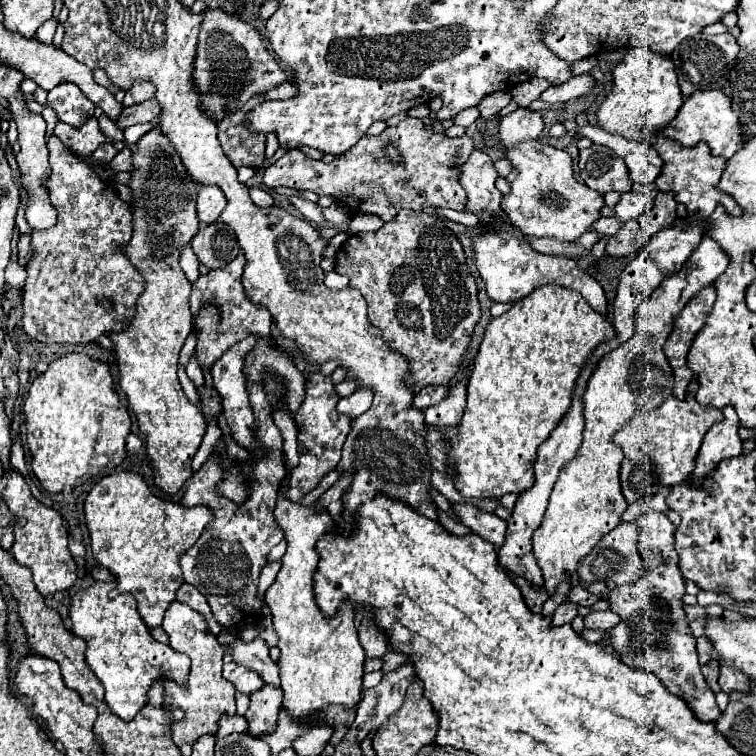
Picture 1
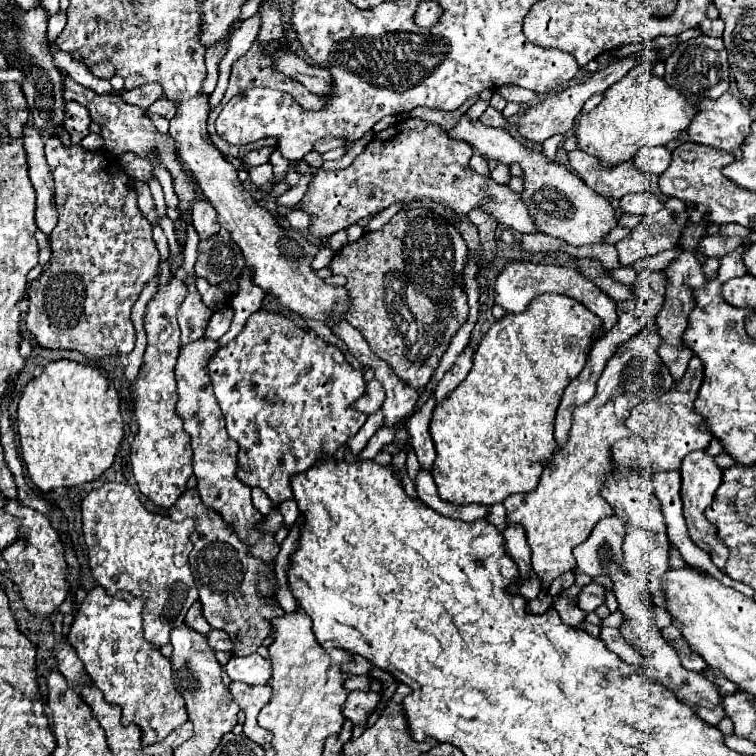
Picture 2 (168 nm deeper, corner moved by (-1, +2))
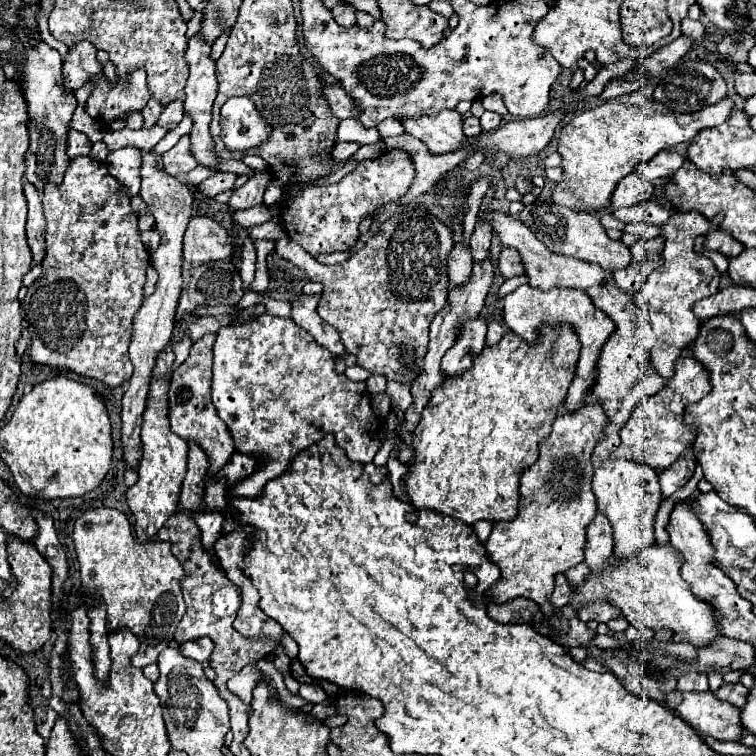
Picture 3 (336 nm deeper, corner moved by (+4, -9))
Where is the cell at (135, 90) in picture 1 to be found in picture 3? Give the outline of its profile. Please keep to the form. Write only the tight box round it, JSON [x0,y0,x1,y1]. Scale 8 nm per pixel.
[142,97,162,127]

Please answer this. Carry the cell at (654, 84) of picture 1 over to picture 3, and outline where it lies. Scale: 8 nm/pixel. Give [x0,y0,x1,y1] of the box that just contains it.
[552,91,734,213]

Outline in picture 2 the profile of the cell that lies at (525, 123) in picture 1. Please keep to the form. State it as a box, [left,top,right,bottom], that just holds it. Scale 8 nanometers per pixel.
[481,108,511,128]

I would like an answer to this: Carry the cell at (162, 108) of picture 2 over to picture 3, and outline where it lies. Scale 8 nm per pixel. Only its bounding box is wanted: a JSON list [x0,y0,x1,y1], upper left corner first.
[158,101,182,129]

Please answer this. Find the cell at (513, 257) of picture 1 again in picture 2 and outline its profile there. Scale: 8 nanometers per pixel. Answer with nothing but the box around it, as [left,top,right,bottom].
[495,260,617,332]

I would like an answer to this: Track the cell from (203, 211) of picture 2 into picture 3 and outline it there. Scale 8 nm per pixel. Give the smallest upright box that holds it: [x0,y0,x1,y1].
[184,217,234,265]

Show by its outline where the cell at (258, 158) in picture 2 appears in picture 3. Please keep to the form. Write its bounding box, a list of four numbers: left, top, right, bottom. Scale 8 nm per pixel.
[198,173,236,199]

